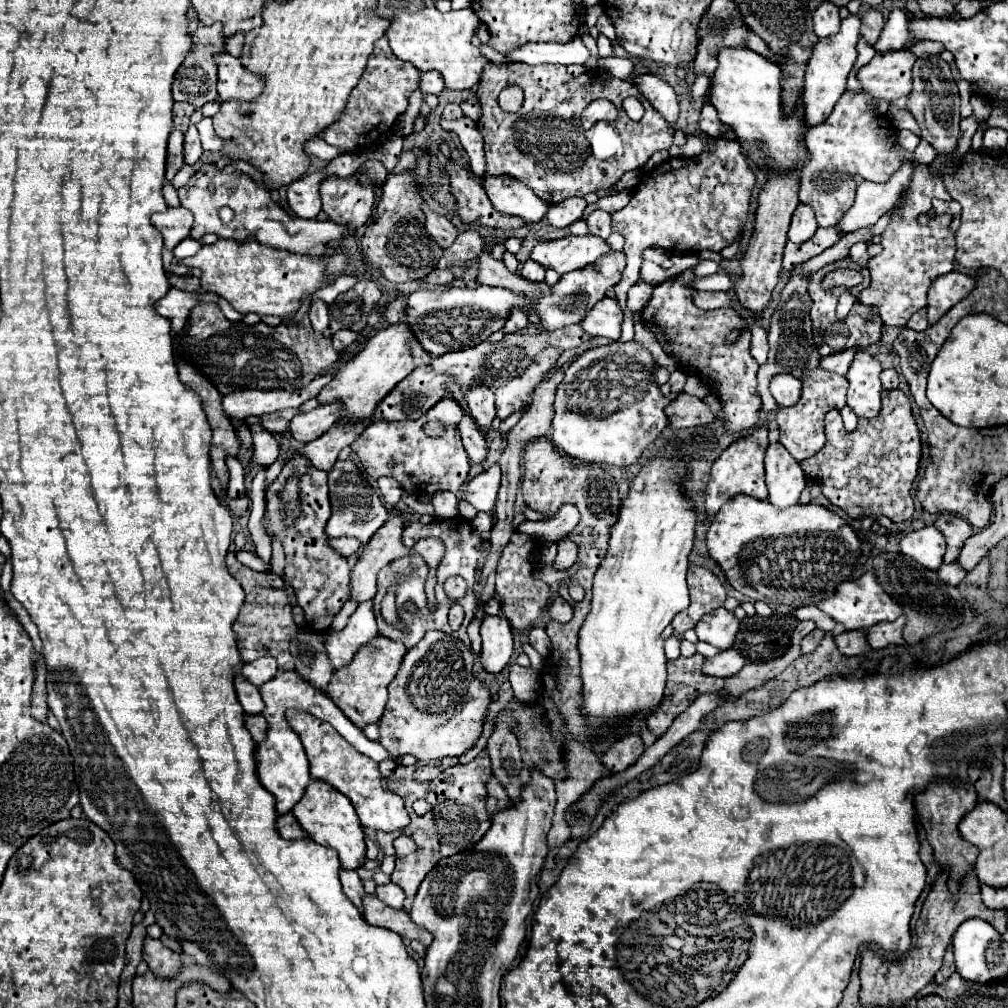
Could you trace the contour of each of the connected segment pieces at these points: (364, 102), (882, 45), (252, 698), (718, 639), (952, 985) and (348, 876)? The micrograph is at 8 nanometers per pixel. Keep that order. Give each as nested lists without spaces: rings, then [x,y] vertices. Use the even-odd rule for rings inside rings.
[[[380,37],[376,41],[376,47],[370,55],[368,67],[360,79],[360,83],[354,87],[346,109],[342,111],[340,121],[330,125],[330,129],[324,131],[324,141],[332,147],[338,147],[342,153],[356,151],[364,147],[364,137],[380,137],[382,133],[390,131],[398,115],[402,115],[408,107],[408,97],[412,91],[420,87],[420,71],[414,69],[414,65],[400,61],[388,45],[386,37]]]
[[[894,9],[878,37],[878,41],[872,45],[878,53],[888,53],[888,51],[900,51],[904,49],[904,43],[908,41],[908,13],[902,9]]]
[[[236,671],[236,675],[234,675],[234,687],[236,687],[238,701],[240,701],[240,705],[244,707],[246,713],[250,713],[250,715],[262,713],[264,701],[262,701],[262,697],[260,697],[258,687],[252,685],[250,681],[246,681],[240,671]]]
[[[720,607],[714,613],[704,615],[698,621],[698,625],[694,627],[694,631],[700,641],[710,643],[710,645],[718,647],[720,651],[726,651],[734,643],[734,637],[738,633],[738,625],[740,625],[740,621],[734,617],[734,613]]]
[[[952,973],[952,977],[948,977],[946,981],[944,981],[946,985],[936,985],[936,983],[930,983],[930,985],[926,985],[920,993],[918,993],[918,997],[922,997],[922,995],[928,995],[928,993],[938,993],[938,995],[942,995],[942,997],[958,997],[958,995],[962,995],[964,991],[966,991],[966,987],[970,985],[966,979],[962,979],[958,973]]]
[[[340,871],[340,881],[346,897],[360,909],[362,913],[362,897],[364,897],[364,887],[356,871]]]

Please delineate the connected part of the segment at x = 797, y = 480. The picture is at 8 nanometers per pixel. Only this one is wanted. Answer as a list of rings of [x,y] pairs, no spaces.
[[[770,443],[766,449],[766,487],[770,503],[778,509],[796,505],[806,487],[800,463],[780,443]]]

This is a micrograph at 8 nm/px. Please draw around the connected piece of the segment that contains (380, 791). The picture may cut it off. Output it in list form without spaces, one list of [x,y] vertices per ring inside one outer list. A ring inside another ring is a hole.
[[[286,711],[286,719],[290,727],[300,735],[300,741],[308,755],[312,779],[326,781],[336,791],[346,795],[354,805],[364,827],[390,833],[390,831],[400,831],[410,823],[410,817],[404,809],[404,801],[388,789],[386,779],[380,775],[376,761],[358,753],[344,737],[340,737],[340,733],[330,723],[320,721],[310,713]]]

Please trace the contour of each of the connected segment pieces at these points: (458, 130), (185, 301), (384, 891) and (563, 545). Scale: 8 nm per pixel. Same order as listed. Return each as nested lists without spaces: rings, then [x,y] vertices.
[[[460,117],[454,121],[442,119],[442,129],[452,131],[458,135],[462,147],[466,149],[468,157],[470,157],[470,167],[474,169],[476,177],[484,177],[486,175],[486,159],[484,159],[484,141],[482,135],[478,131],[478,125],[468,119],[468,117]]]
[[[170,289],[158,303],[156,303],[156,311],[162,315],[162,317],[168,317],[170,323],[172,323],[172,335],[178,335],[188,317],[190,317],[190,311],[192,307],[196,307],[198,301],[196,301],[196,295],[194,293],[186,293],[186,291],[180,291],[180,289]]]
[[[388,883],[388,885],[378,885],[376,887],[376,897],[382,899],[386,905],[394,907],[394,909],[402,909],[402,903],[404,903],[404,891],[394,885],[394,883]]]
[[[560,539],[558,541],[558,555],[552,563],[552,567],[556,571],[566,571],[574,565],[576,561],[576,555],[578,555],[578,549],[576,549],[576,543],[570,541],[570,539]]]

